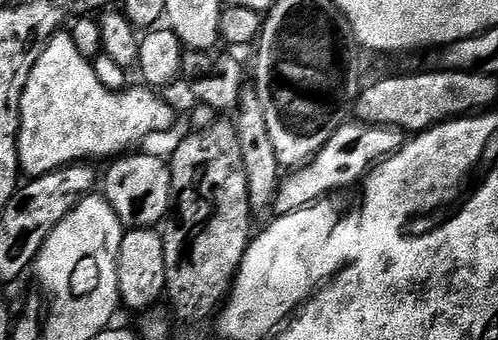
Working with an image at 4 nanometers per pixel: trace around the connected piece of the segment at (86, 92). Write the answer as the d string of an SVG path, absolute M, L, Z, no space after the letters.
M60 33L52 37L41 57L37 57L37 65L33 65L33 73L29 73L29 85L25 85L25 93L21 97L23 116L19 130L19 166L22 174L38 177L73 163L96 161L106 155L119 157L134 148L131 147L134 143L149 138L154 131L169 130L177 122L175 110L154 90L138 86L131 85L122 91L114 91L101 85L101 81L97 81L92 60L77 53L77 45L73 45L70 34Z

